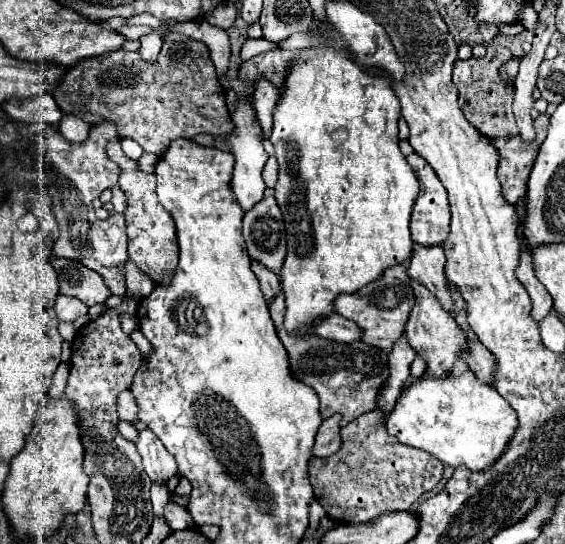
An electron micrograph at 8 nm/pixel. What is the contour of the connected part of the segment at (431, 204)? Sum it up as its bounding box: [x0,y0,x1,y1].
[407,153,449,245]

